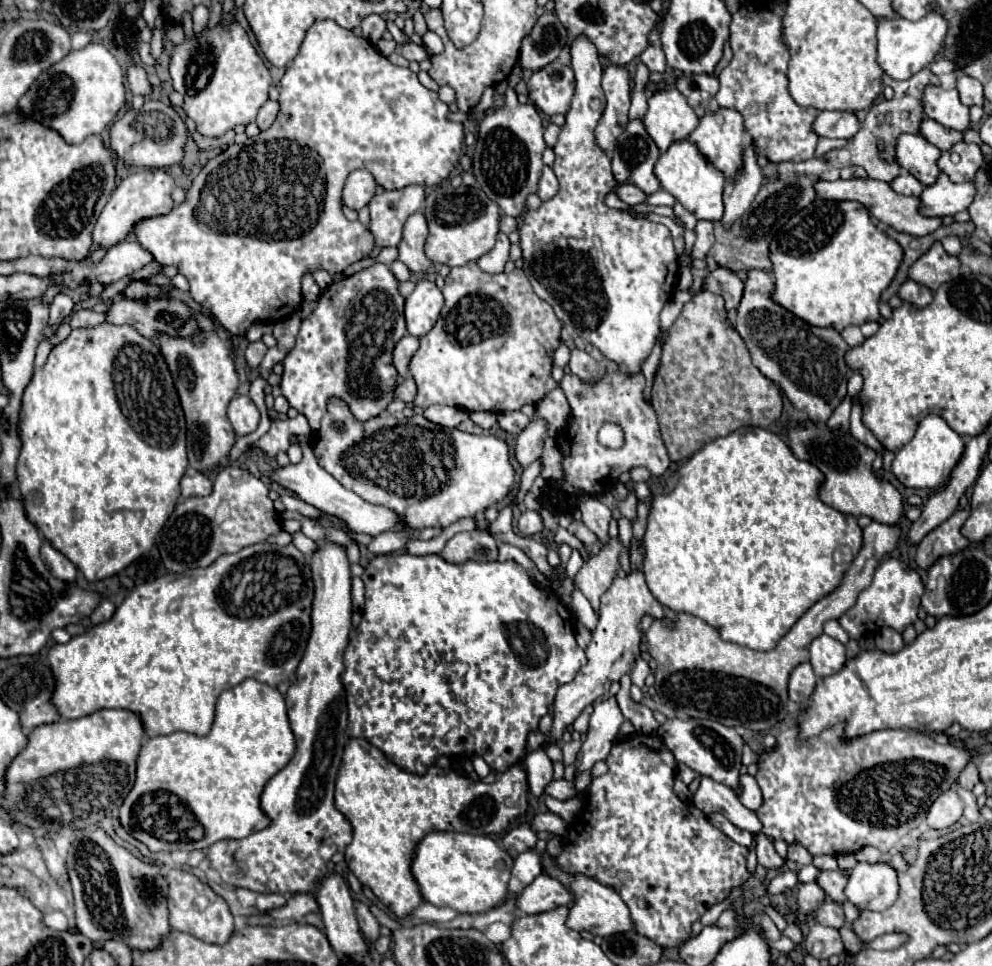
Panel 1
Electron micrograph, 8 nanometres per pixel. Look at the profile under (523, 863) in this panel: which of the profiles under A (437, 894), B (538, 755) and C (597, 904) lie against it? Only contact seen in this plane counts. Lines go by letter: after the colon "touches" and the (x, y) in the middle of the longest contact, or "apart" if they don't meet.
A: touches (510, 878)
B: apart
C: touches (542, 862)

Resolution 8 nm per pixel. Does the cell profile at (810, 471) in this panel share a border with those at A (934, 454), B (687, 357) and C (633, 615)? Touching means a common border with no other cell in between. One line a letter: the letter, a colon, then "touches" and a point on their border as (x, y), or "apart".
A: apart
B: touches (722, 436)
C: touches (653, 595)

